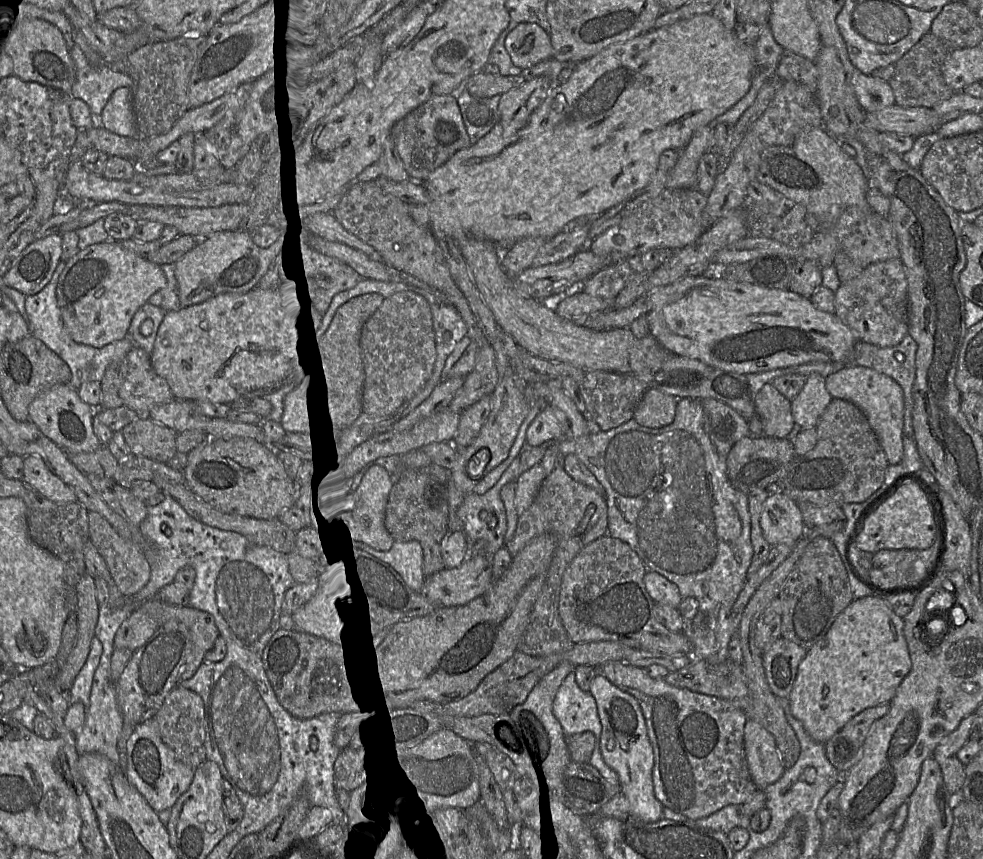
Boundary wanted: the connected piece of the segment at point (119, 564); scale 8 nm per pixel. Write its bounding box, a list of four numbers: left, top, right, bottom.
[88,512,151,597]

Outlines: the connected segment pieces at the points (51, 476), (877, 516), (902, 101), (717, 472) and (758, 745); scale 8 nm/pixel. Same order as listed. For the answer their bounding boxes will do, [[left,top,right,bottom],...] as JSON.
[[22,456,77,504],[855,480,935,554],[887,32,955,108],[559,398,753,665],[744,719,785,789]]

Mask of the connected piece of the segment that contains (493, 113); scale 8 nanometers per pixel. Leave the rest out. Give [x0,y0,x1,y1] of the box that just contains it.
[455,86,501,144]

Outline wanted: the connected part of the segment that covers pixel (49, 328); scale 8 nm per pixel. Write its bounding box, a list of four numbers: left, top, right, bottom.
[25,260,133,389]

